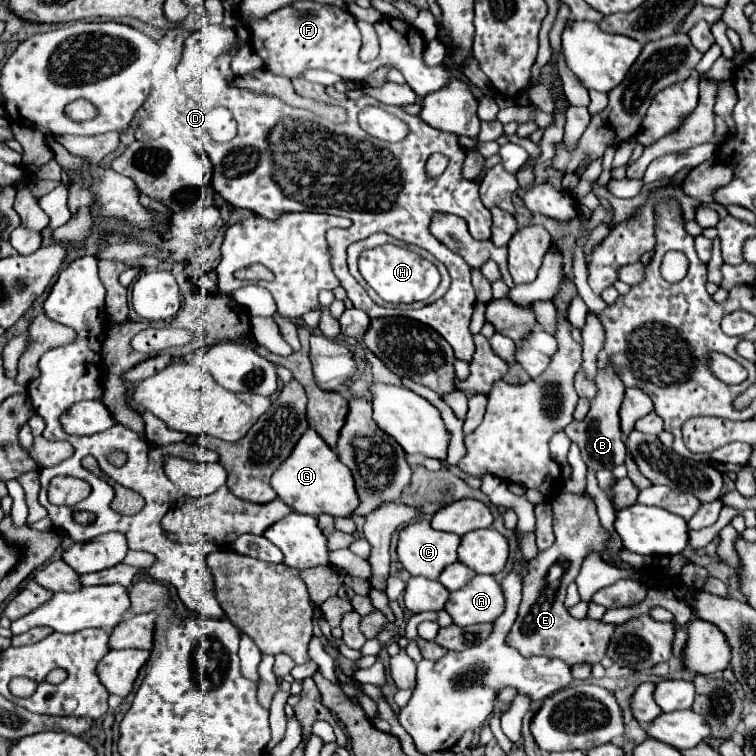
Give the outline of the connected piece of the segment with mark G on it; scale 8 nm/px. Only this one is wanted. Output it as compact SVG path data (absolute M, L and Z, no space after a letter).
M311 428L301 436L289 460L285 460L281 468L273 474L271 486L277 492L277 498L281 498L287 506L291 506L291 510L297 514L309 514L309 516L329 514L329 516L351 518L353 510L359 504L349 468Z

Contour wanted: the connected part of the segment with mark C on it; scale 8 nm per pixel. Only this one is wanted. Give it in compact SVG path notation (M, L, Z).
M419 520L419 522L409 524L409 526L405 526L401 530L397 554L399 554L399 562L403 564L403 568L411 576L425 576L429 580L437 580L445 566L457 562L457 548L459 548L459 544L461 544L461 538L457 534L433 530L429 520Z

